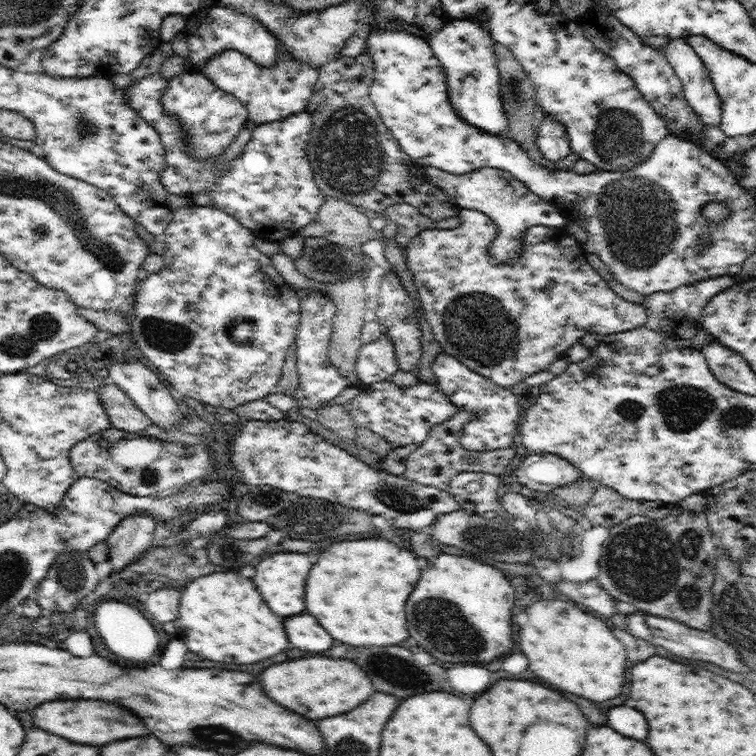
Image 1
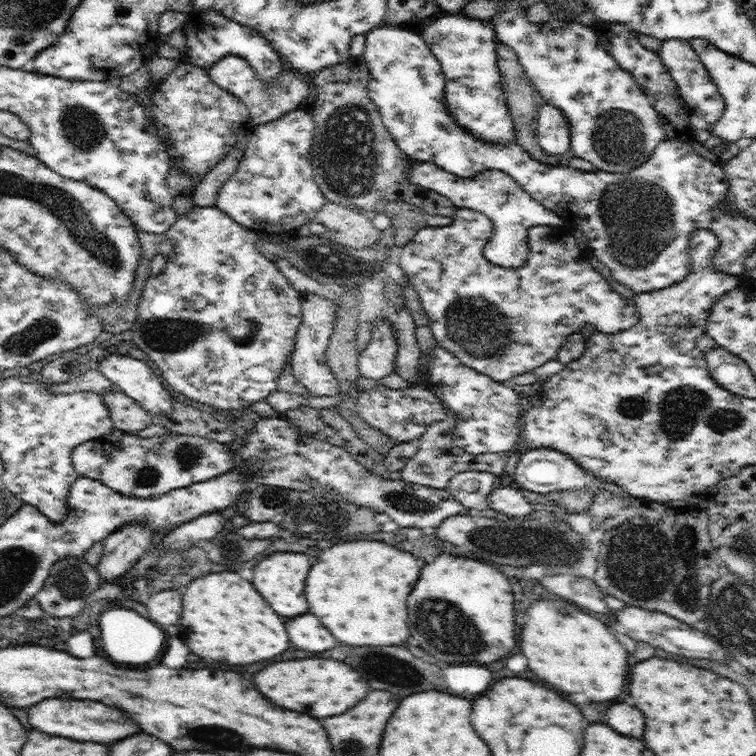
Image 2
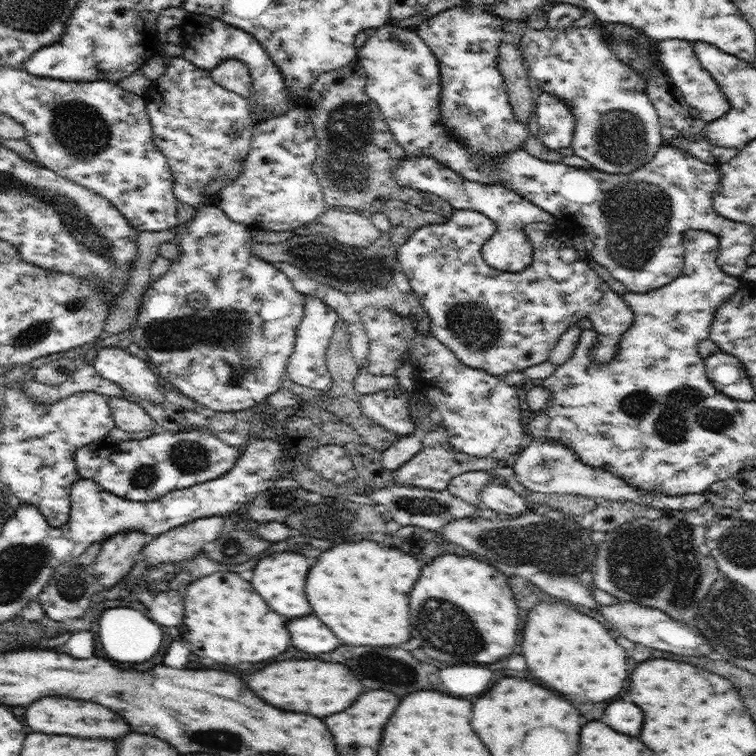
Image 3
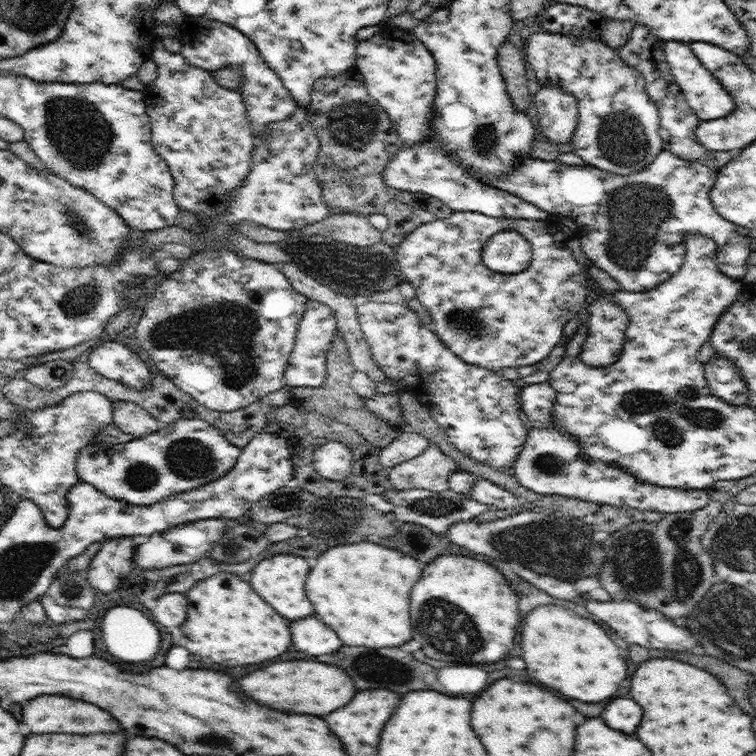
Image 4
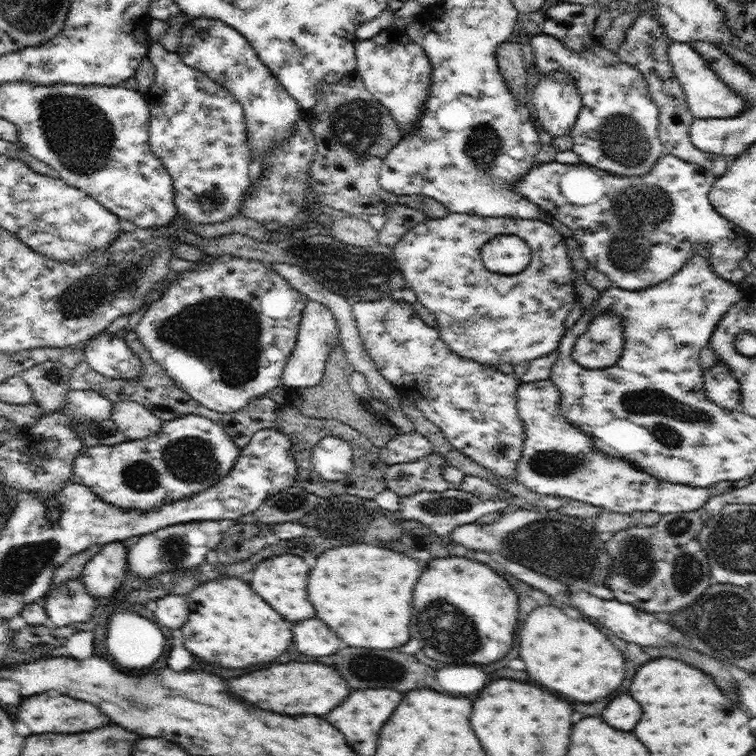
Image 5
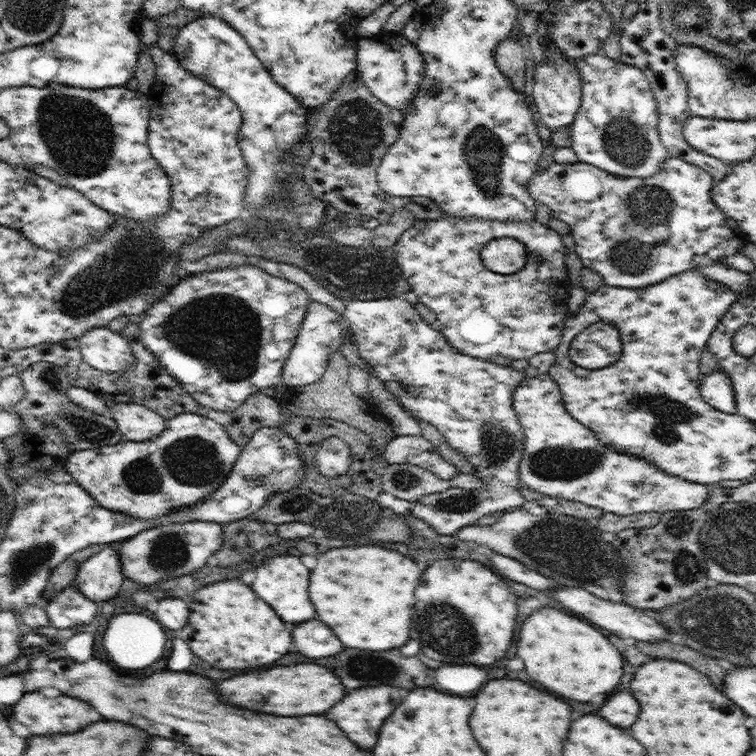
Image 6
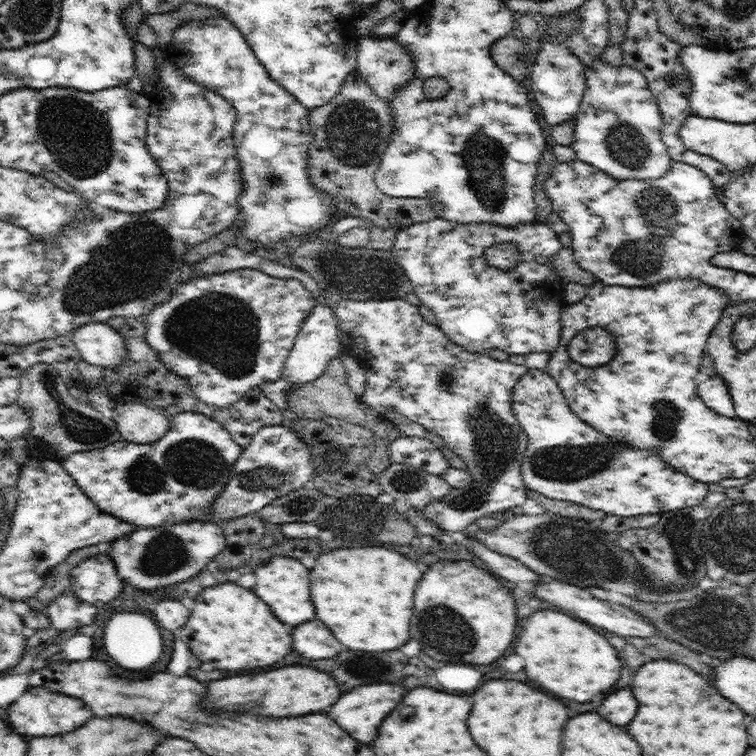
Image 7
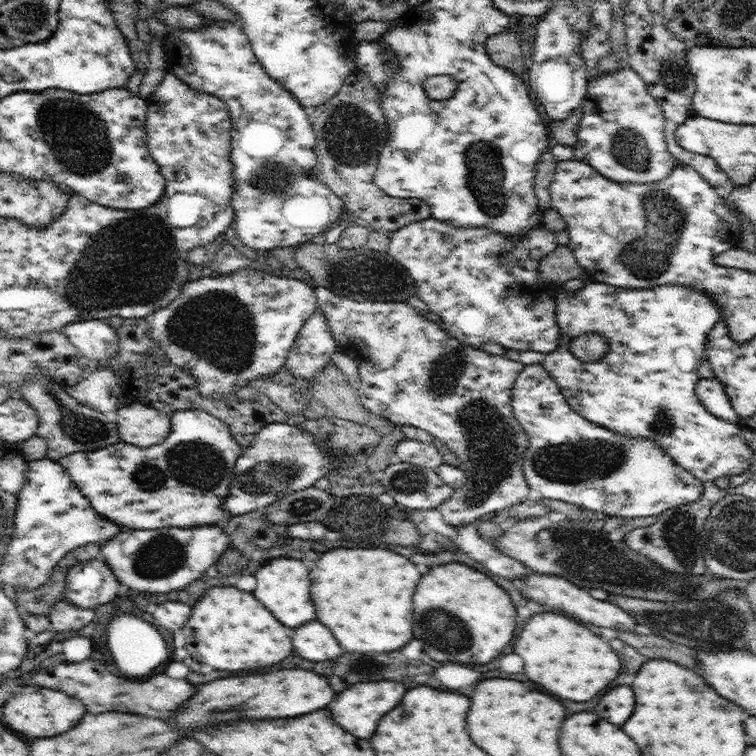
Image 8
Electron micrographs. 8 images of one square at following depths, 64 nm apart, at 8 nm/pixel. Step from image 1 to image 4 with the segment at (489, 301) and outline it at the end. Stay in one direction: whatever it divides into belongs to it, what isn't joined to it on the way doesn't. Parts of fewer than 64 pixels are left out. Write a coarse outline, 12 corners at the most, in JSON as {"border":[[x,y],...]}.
{"border":[[453,212],[395,247],[430,329],[464,362],[535,365],[588,307],[619,358],[628,313],[549,220],[516,274],[480,251],[503,221]]}

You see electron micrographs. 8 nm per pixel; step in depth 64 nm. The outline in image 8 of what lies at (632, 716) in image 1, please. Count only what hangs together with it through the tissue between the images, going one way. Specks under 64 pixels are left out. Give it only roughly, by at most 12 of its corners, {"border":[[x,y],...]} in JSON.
{"border":[[630,686],[610,690],[594,710],[612,724],[634,712]]}

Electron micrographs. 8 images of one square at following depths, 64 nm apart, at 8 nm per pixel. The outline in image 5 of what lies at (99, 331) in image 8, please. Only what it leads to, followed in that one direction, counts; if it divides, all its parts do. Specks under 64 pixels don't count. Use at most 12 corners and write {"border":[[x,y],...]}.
{"border":[[103,331],[82,352],[98,373],[139,378],[141,358],[122,334]]}

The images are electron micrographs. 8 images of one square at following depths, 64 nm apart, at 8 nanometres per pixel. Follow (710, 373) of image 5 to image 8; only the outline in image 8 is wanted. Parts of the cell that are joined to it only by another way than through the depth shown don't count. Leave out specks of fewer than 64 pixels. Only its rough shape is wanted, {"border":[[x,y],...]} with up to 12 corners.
{"border":[[716,378],[696,383],[696,396],[714,415],[728,422],[740,417],[724,385]]}

